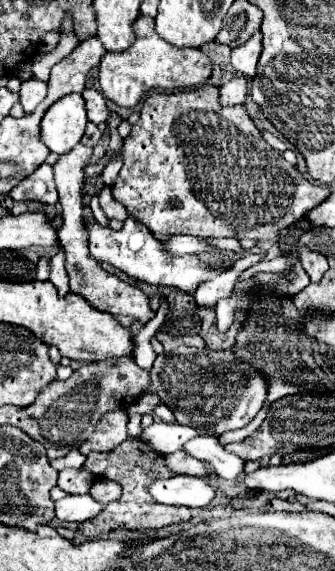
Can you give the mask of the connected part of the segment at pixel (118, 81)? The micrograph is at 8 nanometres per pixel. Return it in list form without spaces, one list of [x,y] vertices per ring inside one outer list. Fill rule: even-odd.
[[[138,16],[132,24],[136,40],[124,52],[108,52],[100,60],[100,90],[118,106],[132,108],[148,90],[182,90],[200,86],[210,76],[210,58],[198,48],[176,48],[162,40],[154,30],[154,18]]]

